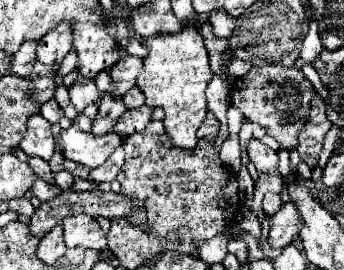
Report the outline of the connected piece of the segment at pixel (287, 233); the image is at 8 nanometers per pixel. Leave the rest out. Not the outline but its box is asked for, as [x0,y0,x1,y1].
[269,203,299,249]

